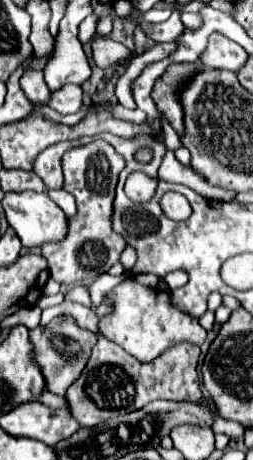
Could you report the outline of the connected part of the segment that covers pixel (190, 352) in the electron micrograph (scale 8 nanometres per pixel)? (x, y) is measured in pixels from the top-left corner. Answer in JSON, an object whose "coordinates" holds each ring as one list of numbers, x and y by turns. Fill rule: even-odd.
{"coordinates":[[62,302,54,308,42,310,42,324,48,324,52,318,58,314,70,314,76,318,76,323,83,329,89,329,97,333,98,340,96,346,92,348,92,356,82,370,80,378,68,388,66,398,70,404,70,410,74,418,82,426,98,426,100,422,106,422,114,414,128,414,134,412,148,402,158,399,173,401,187,400,198,402,204,398,200,392,198,372,196,368,199,364,200,347,192,344,178,344,170,350,166,350,162,356,158,356,154,362,140,362,134,356,126,354,118,344,106,340,104,336,98,334,98,320,94,310,76,304,76,302]]}

